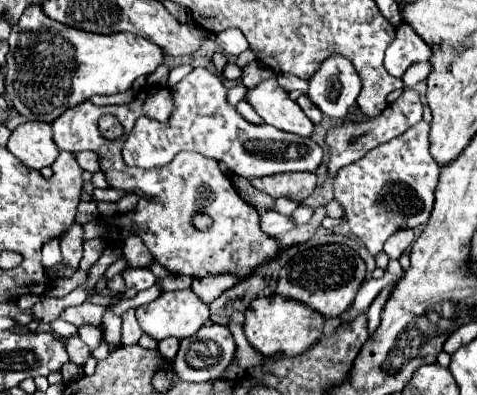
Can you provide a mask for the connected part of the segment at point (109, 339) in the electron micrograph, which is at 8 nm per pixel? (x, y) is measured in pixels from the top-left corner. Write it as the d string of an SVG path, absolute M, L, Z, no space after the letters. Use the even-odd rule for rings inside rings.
M109 309L103 313L103 339L109 345L109 351L113 351L113 347L121 345L121 317L111 313Z

